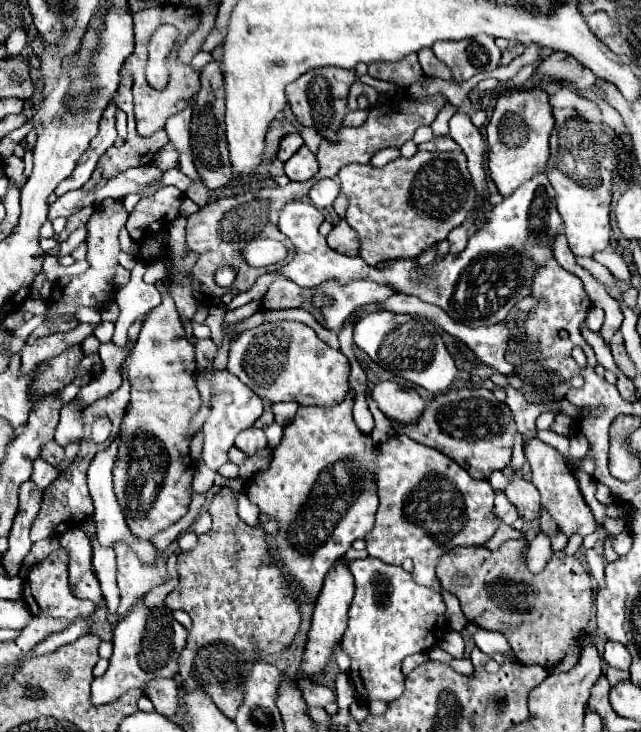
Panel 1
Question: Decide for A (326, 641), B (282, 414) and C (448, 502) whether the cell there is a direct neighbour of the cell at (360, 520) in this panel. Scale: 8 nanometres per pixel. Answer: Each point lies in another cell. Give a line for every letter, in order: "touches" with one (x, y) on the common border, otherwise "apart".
A: touches (320, 589)
B: touches (293, 416)
C: touches (376, 490)

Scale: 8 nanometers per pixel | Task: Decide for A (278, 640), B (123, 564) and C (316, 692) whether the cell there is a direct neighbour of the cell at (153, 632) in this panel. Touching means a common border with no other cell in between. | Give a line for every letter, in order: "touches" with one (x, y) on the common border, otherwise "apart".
A: touches (182, 651)
B: touches (133, 604)
C: apart

